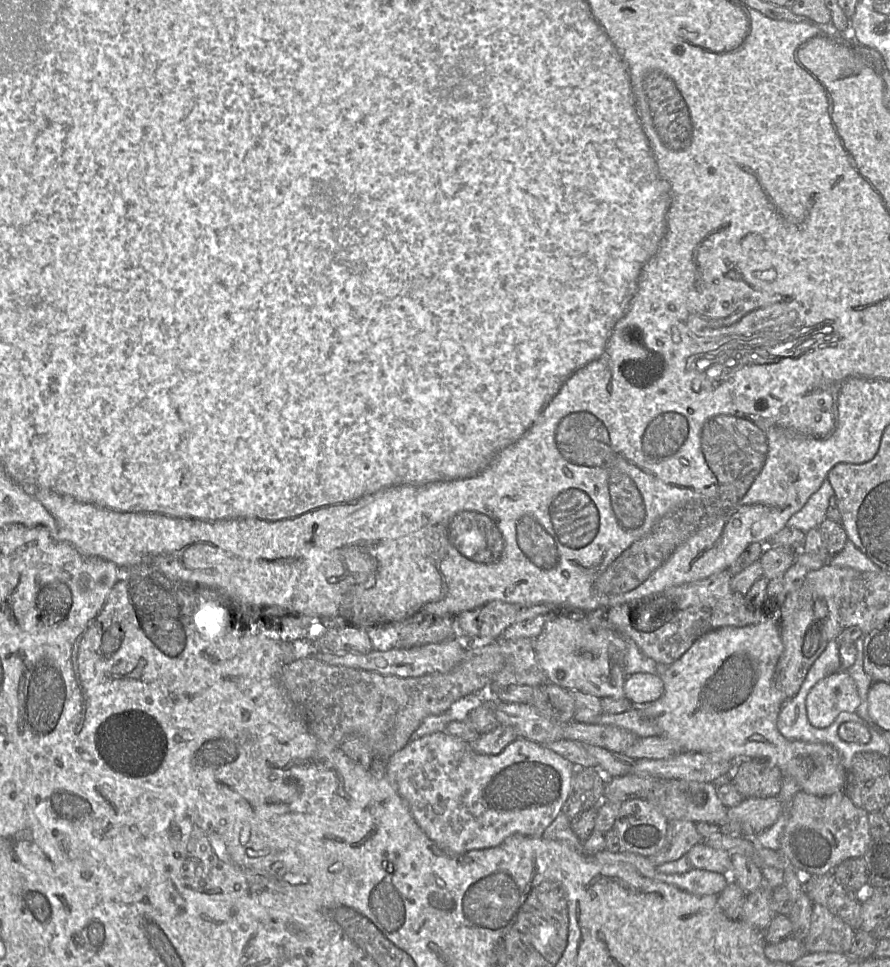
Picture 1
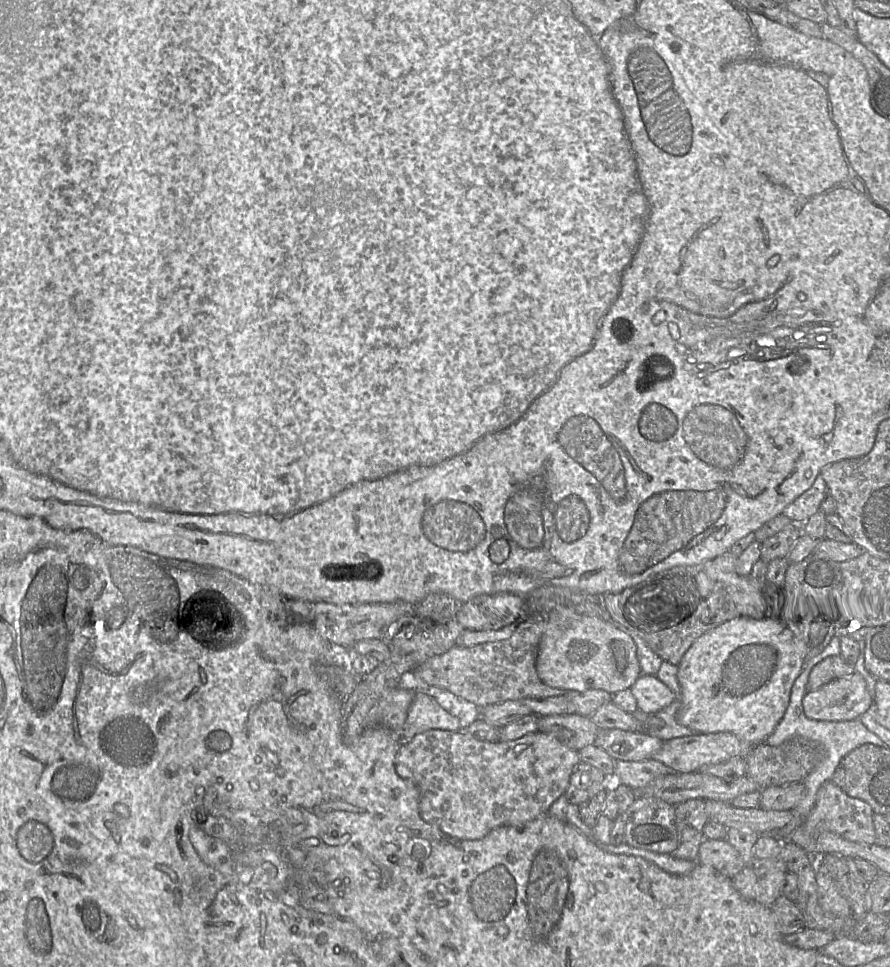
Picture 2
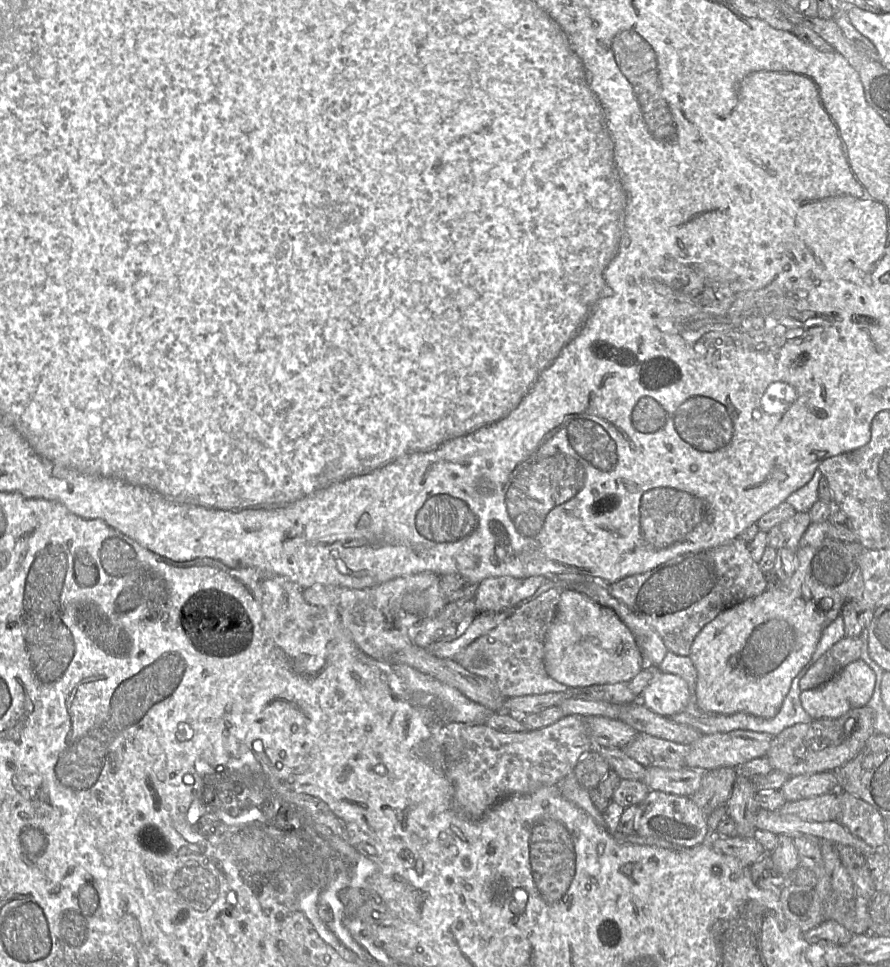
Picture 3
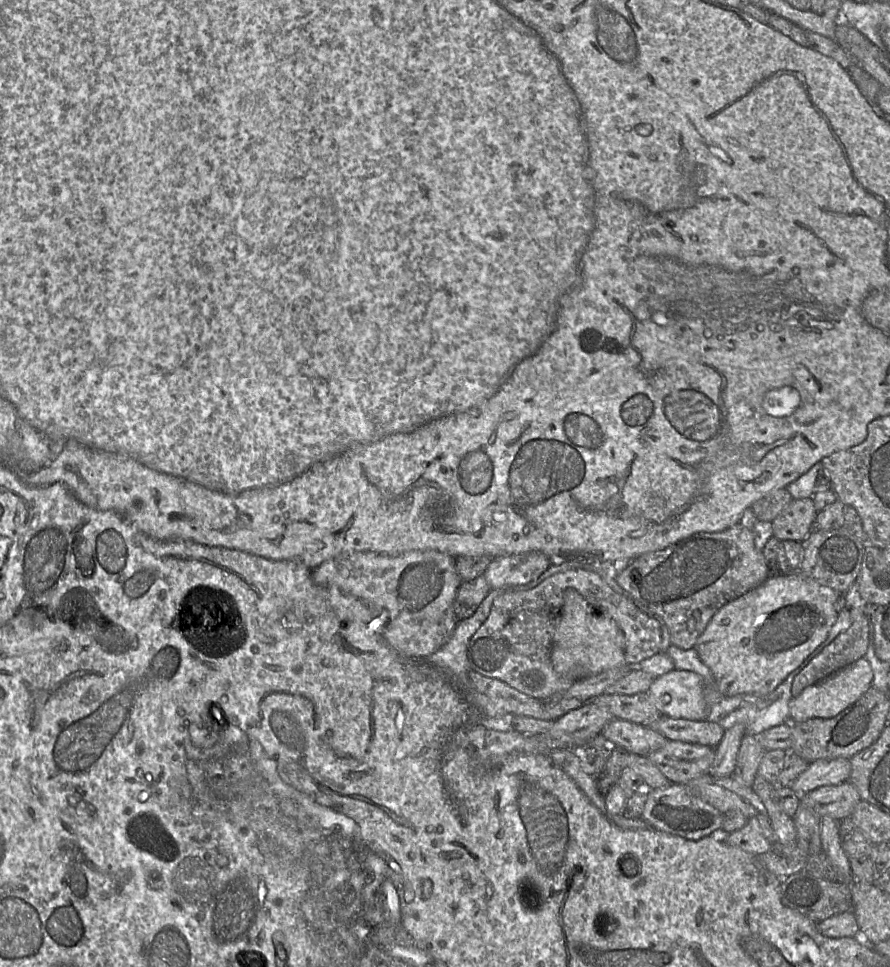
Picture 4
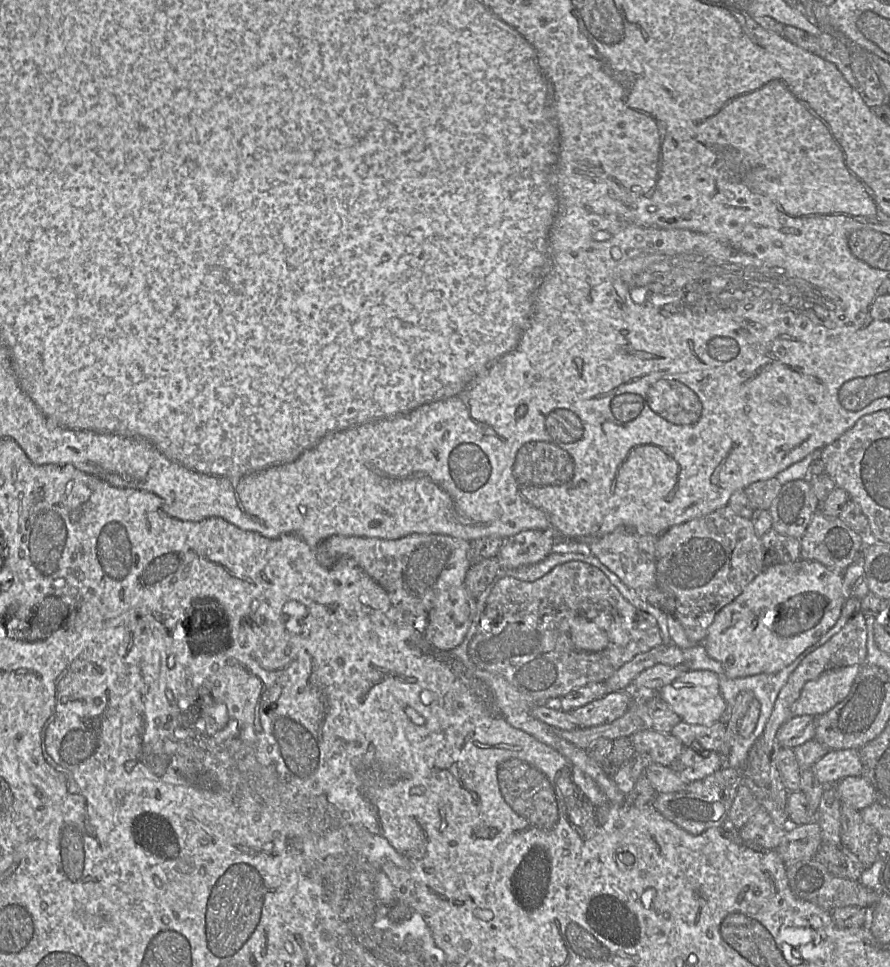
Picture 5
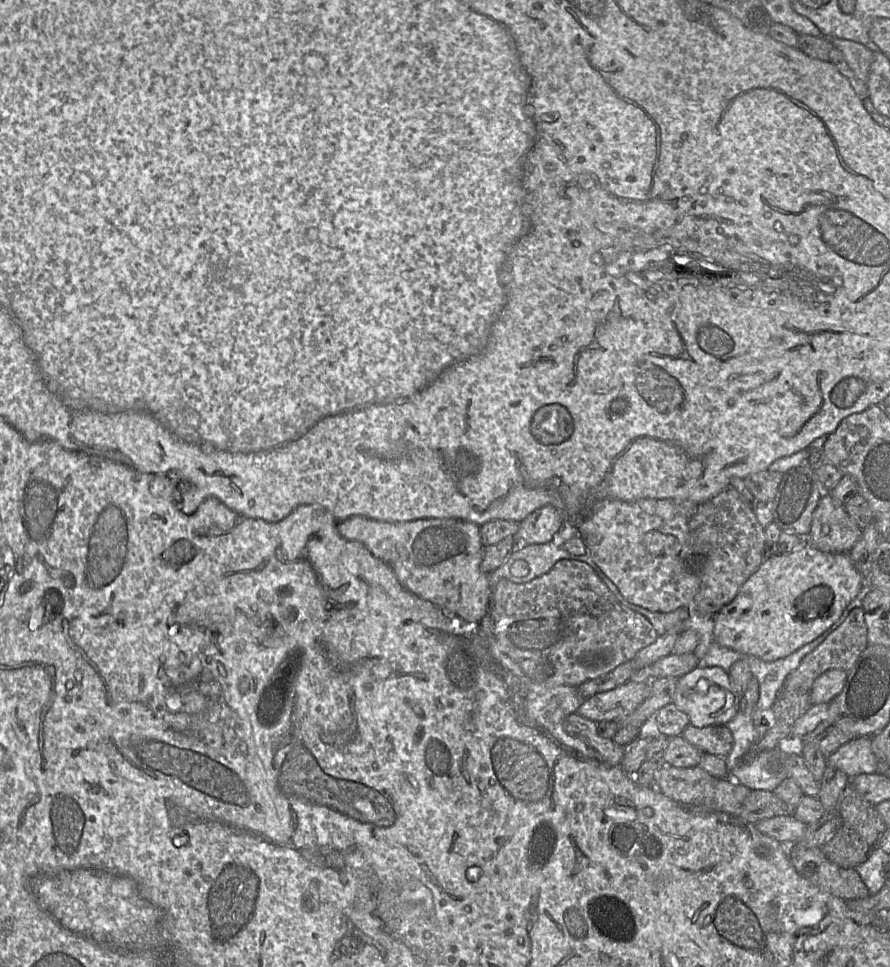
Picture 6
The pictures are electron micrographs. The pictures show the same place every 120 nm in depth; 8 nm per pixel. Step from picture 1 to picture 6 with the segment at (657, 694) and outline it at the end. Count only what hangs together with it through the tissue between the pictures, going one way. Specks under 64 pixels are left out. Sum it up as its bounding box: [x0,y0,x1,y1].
[673,666,740,728]

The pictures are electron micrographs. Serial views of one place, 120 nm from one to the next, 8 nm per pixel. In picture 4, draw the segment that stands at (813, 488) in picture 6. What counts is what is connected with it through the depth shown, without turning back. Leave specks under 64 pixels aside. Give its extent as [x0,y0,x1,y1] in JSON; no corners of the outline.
[772,497,817,543]

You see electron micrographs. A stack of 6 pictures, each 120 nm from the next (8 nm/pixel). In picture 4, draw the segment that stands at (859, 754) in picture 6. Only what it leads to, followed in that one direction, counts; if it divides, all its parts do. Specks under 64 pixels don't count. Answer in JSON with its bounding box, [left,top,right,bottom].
[788,759,850,795]

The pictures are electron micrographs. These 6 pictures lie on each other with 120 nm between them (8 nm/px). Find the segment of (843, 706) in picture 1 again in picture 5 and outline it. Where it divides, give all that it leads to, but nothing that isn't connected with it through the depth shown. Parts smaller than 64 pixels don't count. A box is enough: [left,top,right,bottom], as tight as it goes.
[792,665,860,717]

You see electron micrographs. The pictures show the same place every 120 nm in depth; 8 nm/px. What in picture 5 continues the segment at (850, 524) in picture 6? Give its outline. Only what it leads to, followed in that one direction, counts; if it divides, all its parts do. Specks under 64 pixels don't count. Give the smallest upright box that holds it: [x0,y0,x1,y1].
[800,508,866,572]

